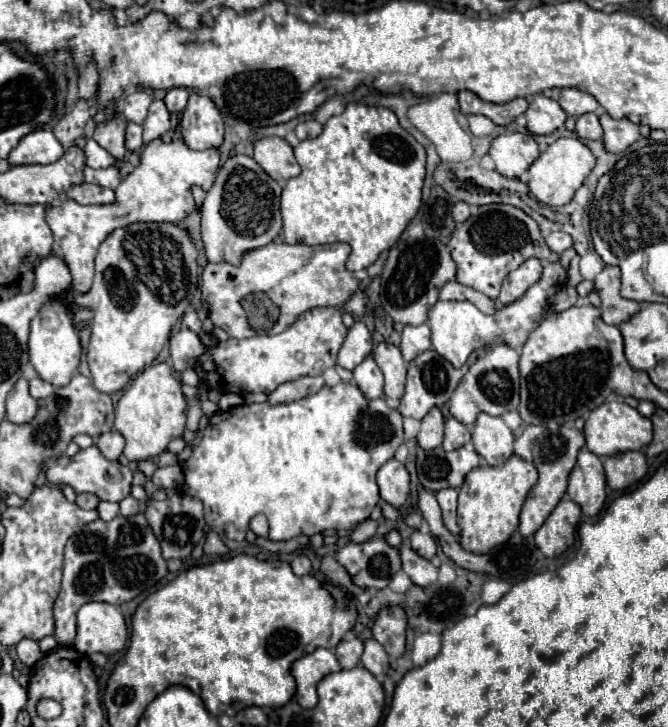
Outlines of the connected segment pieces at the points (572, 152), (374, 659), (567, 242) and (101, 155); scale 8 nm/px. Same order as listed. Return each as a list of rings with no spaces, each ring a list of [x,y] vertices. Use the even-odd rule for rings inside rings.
[[[558,138],[548,146],[546,152],[542,152],[528,168],[528,188],[530,192],[548,206],[562,206],[568,204],[574,196],[574,192],[582,186],[584,178],[592,172],[596,164],[594,154],[588,150],[588,146],[580,138]]]
[[[370,638],[370,640],[364,642],[364,654],[362,654],[360,662],[366,670],[370,670],[374,676],[378,676],[378,674],[388,670],[390,658],[388,658],[386,650],[374,638]]]
[[[552,232],[552,234],[548,234],[546,236],[546,244],[554,250],[554,252],[558,252],[558,254],[562,254],[564,250],[568,250],[568,248],[572,248],[572,236],[570,234],[566,234],[566,232]]]
[[[88,140],[84,152],[86,152],[86,166],[90,168],[110,168],[116,164],[116,160],[104,148],[100,148],[96,140]]]

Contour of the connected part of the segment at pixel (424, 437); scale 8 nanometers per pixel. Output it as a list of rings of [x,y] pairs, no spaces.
[[[432,408],[428,412],[428,416],[424,416],[416,440],[418,440],[418,446],[422,446],[424,450],[432,450],[432,448],[438,448],[442,444],[444,418],[442,418],[442,412],[438,408]]]

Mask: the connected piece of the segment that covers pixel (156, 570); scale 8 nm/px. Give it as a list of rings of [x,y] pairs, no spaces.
[[[144,514],[116,516],[110,522],[94,520],[74,534],[66,544],[62,588],[54,602],[54,638],[60,646],[72,646],[76,640],[76,614],[80,606],[92,600],[124,604],[154,588],[168,572],[160,544],[154,538]]]

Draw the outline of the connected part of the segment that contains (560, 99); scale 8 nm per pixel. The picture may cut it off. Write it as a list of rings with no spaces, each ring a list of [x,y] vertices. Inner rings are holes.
[[[554,88],[552,98],[572,116],[594,112],[600,106],[598,100],[592,94],[582,92],[578,88]]]

